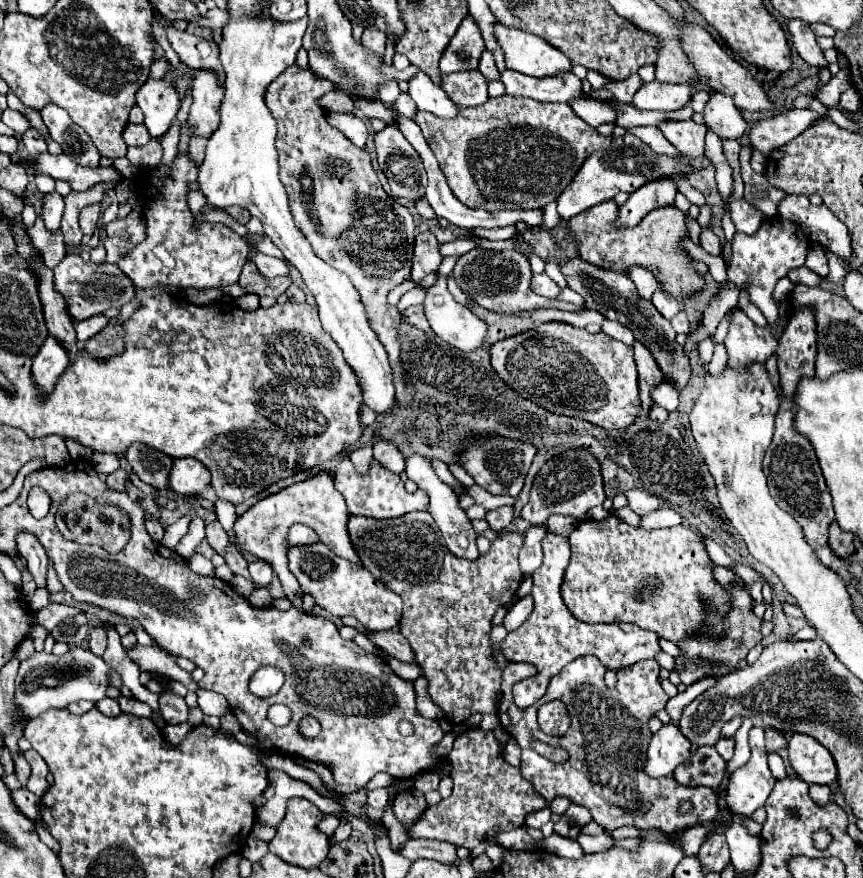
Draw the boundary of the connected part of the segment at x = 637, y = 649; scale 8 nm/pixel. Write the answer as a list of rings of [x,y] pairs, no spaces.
[[[549,532],[543,538],[543,554],[545,554],[543,564],[533,572],[533,600],[535,600],[533,614],[517,630],[509,632],[505,642],[501,644],[501,650],[508,661],[528,662],[537,666],[537,674],[533,678],[521,680],[513,688],[513,698],[519,708],[535,704],[545,694],[551,676],[559,674],[571,660],[575,660],[579,656],[587,656],[587,654],[597,656],[607,670],[617,672],[619,668],[627,668],[631,664],[637,664],[639,660],[655,658],[657,654],[663,652],[659,646],[659,636],[651,630],[637,628],[635,624],[585,624],[585,622],[579,622],[567,610],[567,606],[561,600],[561,592],[559,592],[563,572],[569,564],[569,556],[571,556],[567,538]]]

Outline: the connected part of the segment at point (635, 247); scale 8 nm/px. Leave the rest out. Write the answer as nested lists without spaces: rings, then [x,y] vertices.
[[[607,200],[607,204],[589,208],[587,212],[569,220],[569,240],[577,244],[579,258],[595,264],[597,268],[627,274],[627,268],[635,264],[643,266],[645,270],[653,272],[659,288],[675,296],[677,302],[685,304],[689,296],[705,288],[705,278],[695,268],[695,260],[687,250],[683,250],[683,242],[689,240],[687,216],[687,212],[669,204],[657,208],[655,212],[649,212],[635,228],[621,228],[617,226],[619,206],[615,200]]]

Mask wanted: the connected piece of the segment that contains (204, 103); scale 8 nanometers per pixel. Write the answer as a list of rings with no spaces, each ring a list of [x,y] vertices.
[[[197,70],[193,76],[193,106],[189,112],[189,124],[195,136],[211,136],[219,126],[219,106],[223,100],[223,86],[217,72]]]

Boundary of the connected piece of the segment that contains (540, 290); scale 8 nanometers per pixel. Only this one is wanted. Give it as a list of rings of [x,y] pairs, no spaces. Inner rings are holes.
[[[545,272],[543,274],[533,274],[533,280],[531,280],[531,290],[539,296],[545,296],[545,298],[557,298],[561,288],[557,286],[557,282],[553,282]]]

